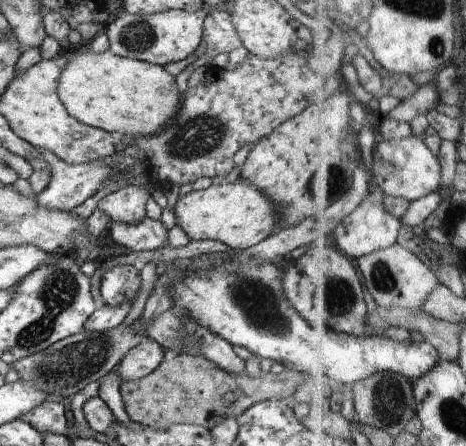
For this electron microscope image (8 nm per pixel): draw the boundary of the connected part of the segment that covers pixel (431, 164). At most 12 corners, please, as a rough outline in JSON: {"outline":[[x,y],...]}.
{"outline":[[425,137],[384,140],[376,182],[417,201],[441,191],[444,162]]}

